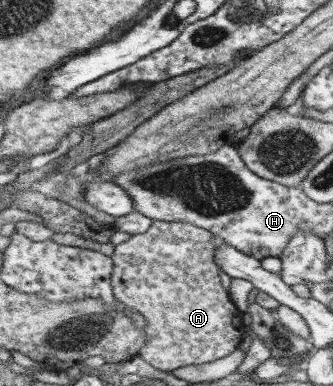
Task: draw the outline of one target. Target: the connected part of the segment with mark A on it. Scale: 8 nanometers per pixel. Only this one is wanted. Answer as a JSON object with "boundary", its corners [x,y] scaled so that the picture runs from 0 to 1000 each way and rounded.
{"boundary":[[[456,573],[432,601],[393,609],[384,622],[342,637],[333,661],[339,697],[327,720],[336,767],[432,824],[435,883],[408,920],[474,959],[637,938],[718,902],[733,860],[727,808],[703,795],[667,749],[655,692],[640,676],[643,617],[637,604],[577,580]]]}

